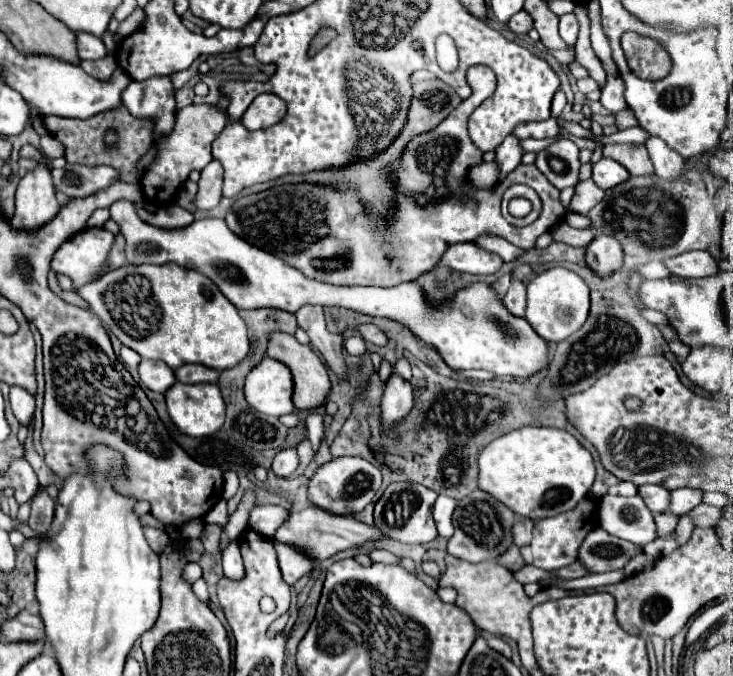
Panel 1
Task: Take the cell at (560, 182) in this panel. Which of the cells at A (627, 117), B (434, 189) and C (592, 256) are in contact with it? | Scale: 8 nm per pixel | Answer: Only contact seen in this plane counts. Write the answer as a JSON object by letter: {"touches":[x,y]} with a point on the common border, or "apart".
{"A":"apart","B":{"touches":[546,177]},"C":"apart"}

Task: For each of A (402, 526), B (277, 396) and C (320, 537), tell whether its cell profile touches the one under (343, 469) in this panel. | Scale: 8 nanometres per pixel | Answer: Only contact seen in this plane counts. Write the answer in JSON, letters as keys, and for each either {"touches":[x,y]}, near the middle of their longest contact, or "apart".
{"A":{"touches":[378,493]},"B":"apart","C":{"touches":[331,512]}}

